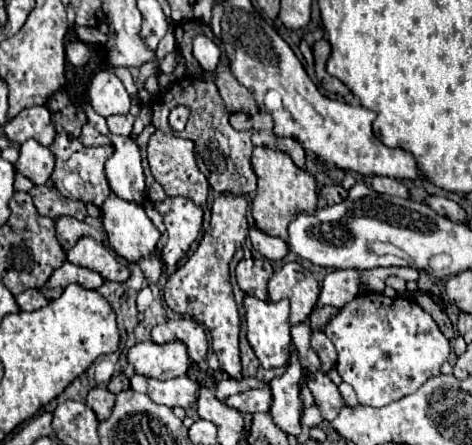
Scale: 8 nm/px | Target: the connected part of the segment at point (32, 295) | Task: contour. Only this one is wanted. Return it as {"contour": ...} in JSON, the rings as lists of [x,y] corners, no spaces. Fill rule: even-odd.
{"contour":[[[28,289],[20,295],[16,295],[16,301],[20,303],[22,311],[36,311],[48,305],[48,299],[40,293],[40,289]]]}

